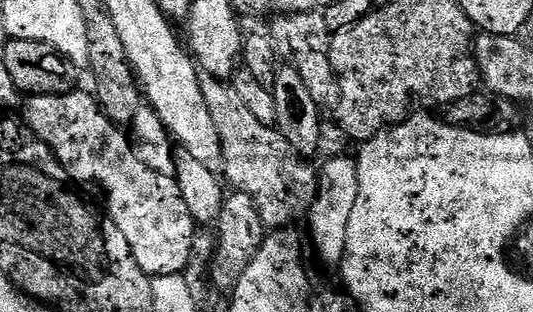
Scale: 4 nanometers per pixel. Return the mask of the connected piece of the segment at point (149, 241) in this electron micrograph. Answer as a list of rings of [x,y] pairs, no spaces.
[[[75,90],[59,96],[30,96],[27,99],[26,117],[24,117],[26,127],[31,128],[34,135],[49,146],[75,185],[87,184],[92,191],[102,195],[102,200],[106,203],[105,215],[109,216],[117,226],[120,234],[124,234],[140,270],[144,270],[151,278],[185,273],[196,225],[188,206],[184,206],[184,198],[178,189],[177,179],[173,175],[165,176],[153,172],[148,166],[144,166],[135,151],[121,141],[122,136],[118,133],[121,131],[102,111],[95,97],[87,92]]]

